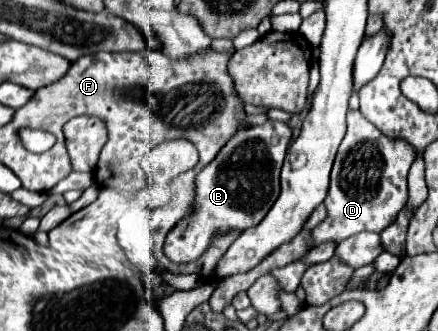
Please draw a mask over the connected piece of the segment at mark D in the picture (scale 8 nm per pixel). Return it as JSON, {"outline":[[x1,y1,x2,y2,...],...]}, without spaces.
{"outline":[[347,110,347,134,339,146,325,198,327,218,311,232,315,244,327,240,341,242,357,232,381,232,391,226,407,202,407,172,407,142,389,142,359,110]]}

